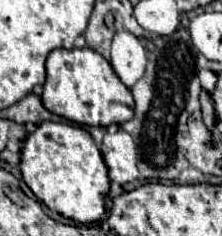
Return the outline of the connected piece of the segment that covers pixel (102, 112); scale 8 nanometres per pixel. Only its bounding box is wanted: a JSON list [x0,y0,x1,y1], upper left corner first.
[41,49,133,127]

